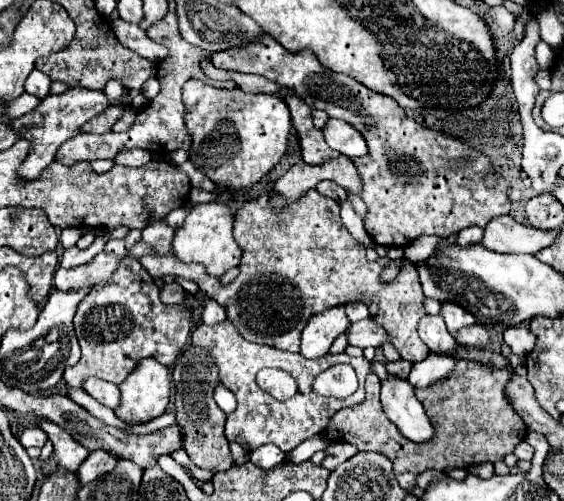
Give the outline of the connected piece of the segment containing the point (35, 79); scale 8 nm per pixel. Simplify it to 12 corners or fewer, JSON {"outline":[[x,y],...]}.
{"outline":[[32,70],[26,78],[26,92],[46,98],[48,82],[46,74]]}

